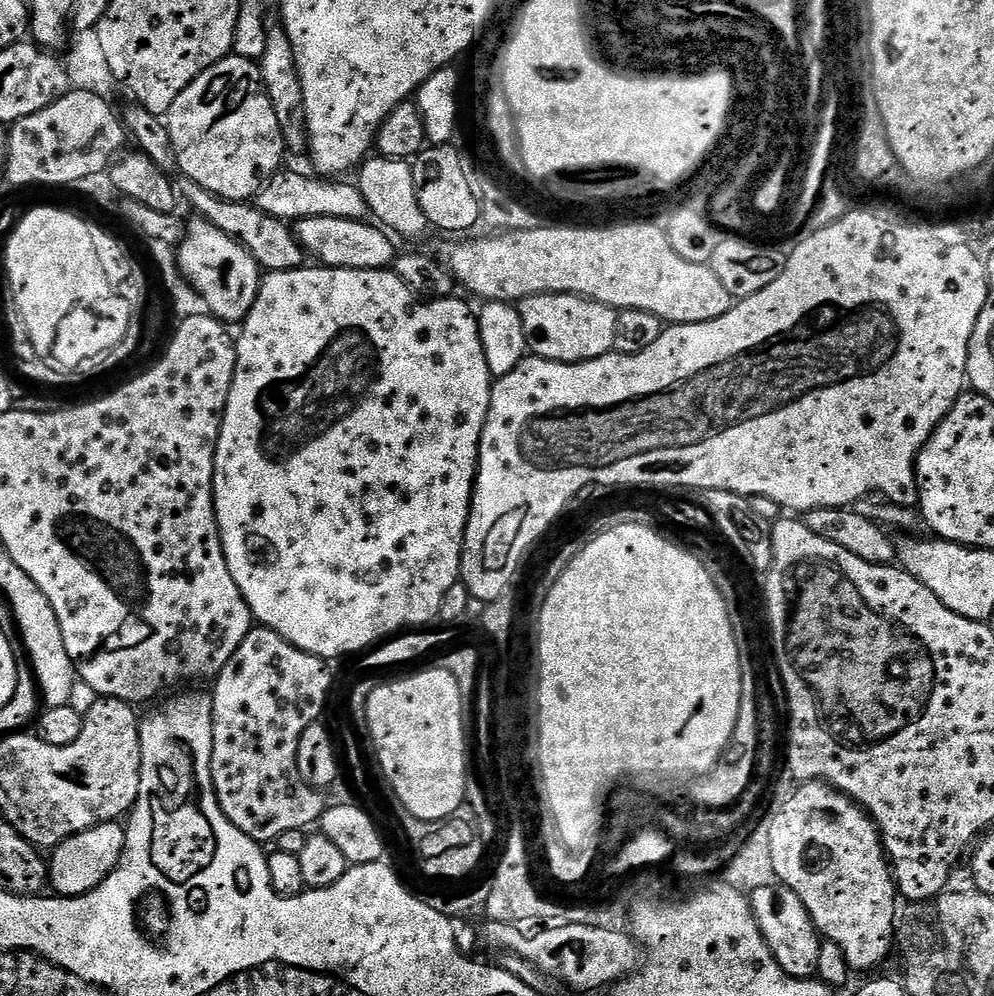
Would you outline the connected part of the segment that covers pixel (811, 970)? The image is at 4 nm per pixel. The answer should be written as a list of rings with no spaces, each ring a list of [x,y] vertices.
[[[775,882],[762,886],[761,889],[752,890],[750,903],[754,918],[758,922],[760,931],[767,938],[778,966],[782,966],[782,970],[786,974],[799,980],[815,977],[818,970],[818,950],[822,937],[816,931],[806,906],[802,906],[802,898],[798,898],[798,894],[794,894],[794,890]]]

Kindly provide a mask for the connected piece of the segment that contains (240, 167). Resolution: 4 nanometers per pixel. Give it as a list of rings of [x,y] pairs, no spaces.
[[[229,54],[198,74],[198,78],[174,98],[174,106],[166,113],[166,123],[179,175],[190,182],[198,182],[202,190],[210,190],[210,194],[223,200],[251,201],[268,179],[281,171],[283,164],[280,163],[286,157],[278,114],[274,114],[274,106],[264,89],[259,63],[245,56]]]

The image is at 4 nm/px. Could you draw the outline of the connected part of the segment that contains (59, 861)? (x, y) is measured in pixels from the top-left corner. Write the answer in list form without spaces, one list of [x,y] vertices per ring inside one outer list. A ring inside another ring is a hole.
[[[123,823],[99,824],[85,832],[79,832],[69,840],[63,840],[50,852],[48,883],[57,896],[84,896],[92,892],[118,867],[124,849]]]

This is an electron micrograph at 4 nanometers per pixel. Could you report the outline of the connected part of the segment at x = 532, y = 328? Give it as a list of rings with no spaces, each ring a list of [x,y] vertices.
[[[551,292],[550,294],[527,296],[525,300],[519,301],[518,307],[522,314],[522,330],[526,330],[526,342],[528,343],[529,353],[531,353],[532,356],[540,356],[543,360],[557,360],[563,364],[581,364],[584,360],[593,360],[612,351],[617,314],[617,309],[615,308],[600,304],[596,300],[587,300],[584,296],[569,296],[567,292]]]

